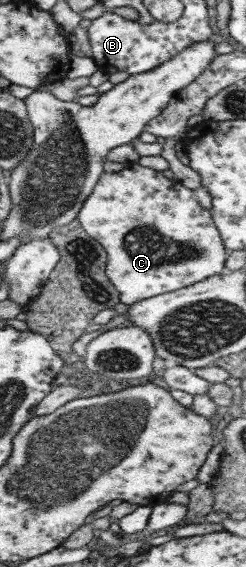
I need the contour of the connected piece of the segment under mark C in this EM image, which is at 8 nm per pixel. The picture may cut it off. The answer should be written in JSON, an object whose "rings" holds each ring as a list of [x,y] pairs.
{"rings":[[[127,165],[115,173],[104,172],[92,193],[83,201],[78,221],[84,231],[106,250],[105,274],[116,286],[122,303],[133,304],[220,274],[228,250],[212,219],[211,211],[200,206],[194,191],[178,179],[166,178],[162,171],[140,165]]]}

